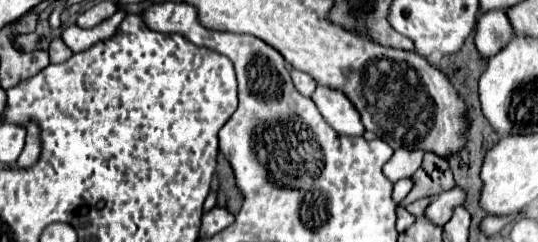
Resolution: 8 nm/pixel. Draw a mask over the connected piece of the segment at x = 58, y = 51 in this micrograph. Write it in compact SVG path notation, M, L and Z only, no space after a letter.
M63 43L59 45L50 45L48 48L50 63L57 64L68 60L72 55L72 51Z

